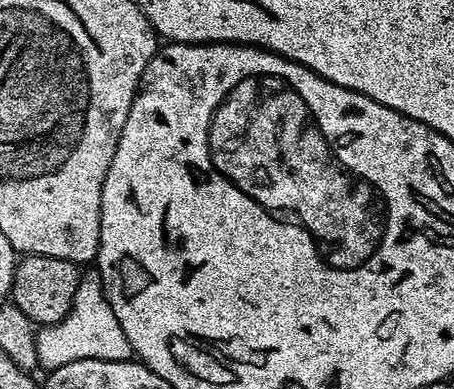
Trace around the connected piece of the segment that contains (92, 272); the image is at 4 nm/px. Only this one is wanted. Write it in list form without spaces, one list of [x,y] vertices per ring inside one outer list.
[[[96,268],[86,269],[82,273],[69,314],[54,326],[40,327],[36,335],[37,365],[45,372],[60,368],[63,364],[74,363],[75,360],[127,361],[134,357],[131,344],[127,344],[127,336],[123,336],[119,320],[115,320],[115,312],[111,312],[111,304],[101,286],[101,273]]]

